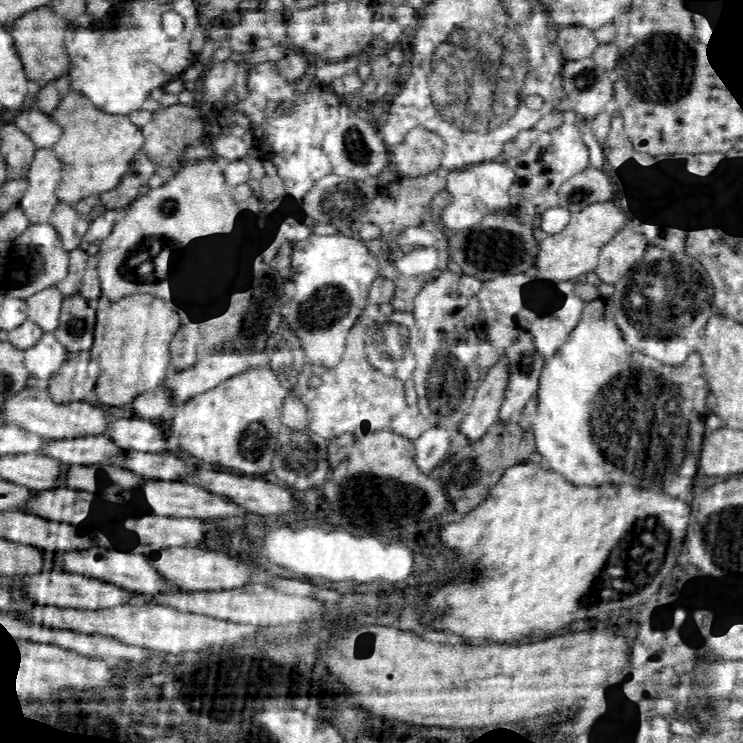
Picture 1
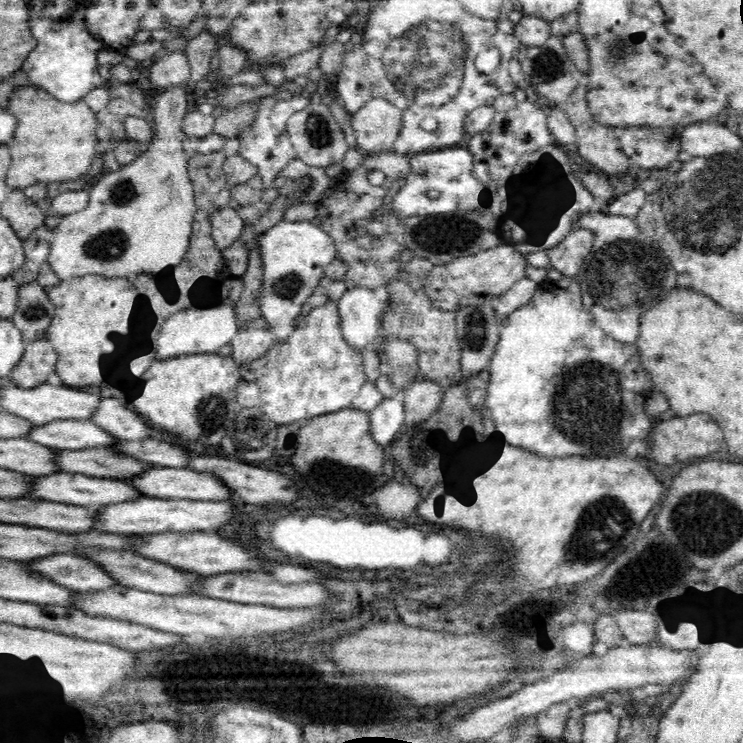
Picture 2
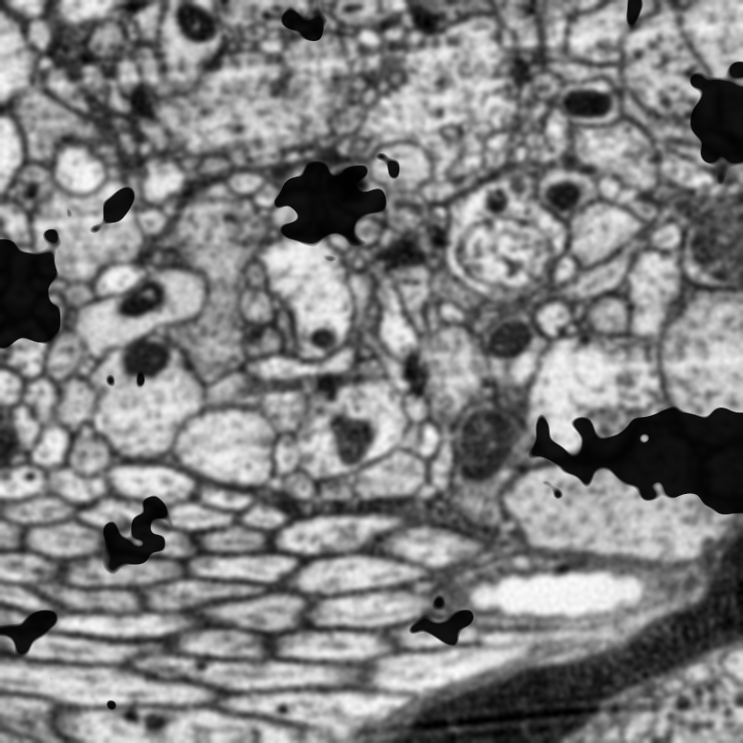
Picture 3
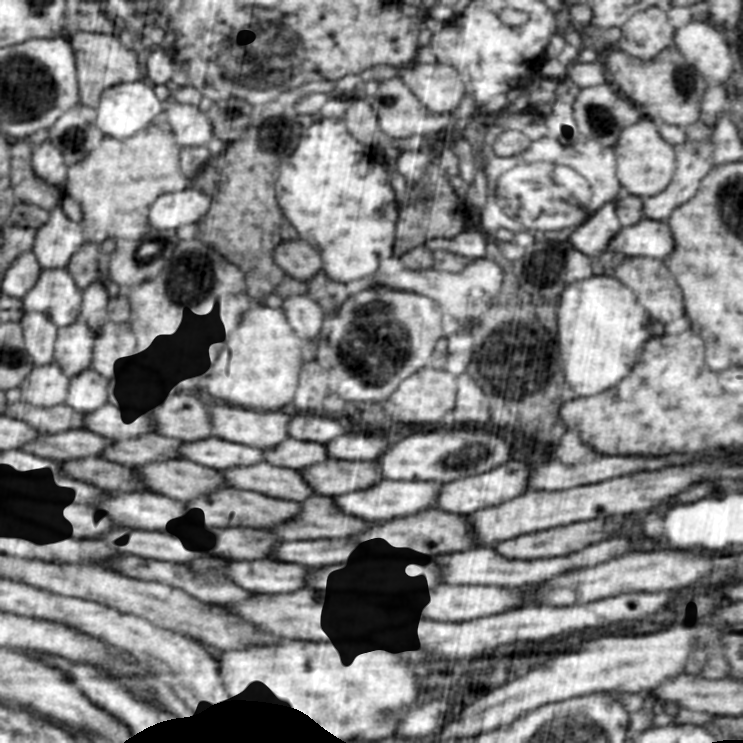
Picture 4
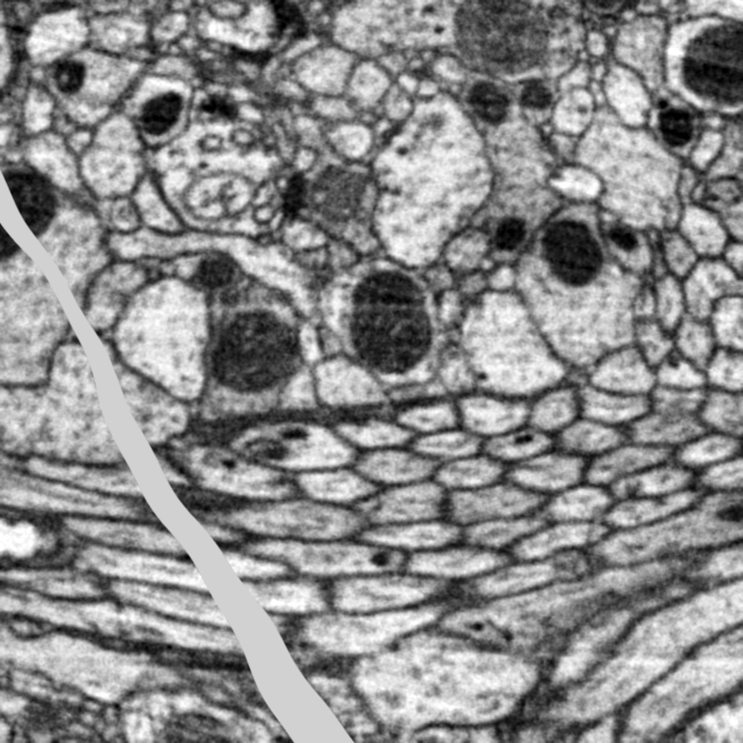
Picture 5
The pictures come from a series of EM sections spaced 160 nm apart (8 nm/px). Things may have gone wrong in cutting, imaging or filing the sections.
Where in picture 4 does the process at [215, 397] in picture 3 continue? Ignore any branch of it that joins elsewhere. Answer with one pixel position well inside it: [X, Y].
[305, 315]

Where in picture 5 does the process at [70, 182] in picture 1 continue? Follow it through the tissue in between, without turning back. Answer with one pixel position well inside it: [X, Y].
[638, 177]

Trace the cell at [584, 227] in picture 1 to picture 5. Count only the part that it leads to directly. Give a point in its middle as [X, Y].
[112, 164]

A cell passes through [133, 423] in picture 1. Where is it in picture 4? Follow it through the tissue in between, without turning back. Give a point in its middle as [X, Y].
[309, 426]

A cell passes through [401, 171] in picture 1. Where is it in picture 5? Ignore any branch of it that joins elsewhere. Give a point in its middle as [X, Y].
[323, 71]

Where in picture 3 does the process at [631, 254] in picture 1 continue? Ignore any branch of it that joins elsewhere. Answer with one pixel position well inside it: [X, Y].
[609, 314]

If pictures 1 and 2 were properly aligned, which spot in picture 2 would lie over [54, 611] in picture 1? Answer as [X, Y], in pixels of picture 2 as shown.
[7, 587]

